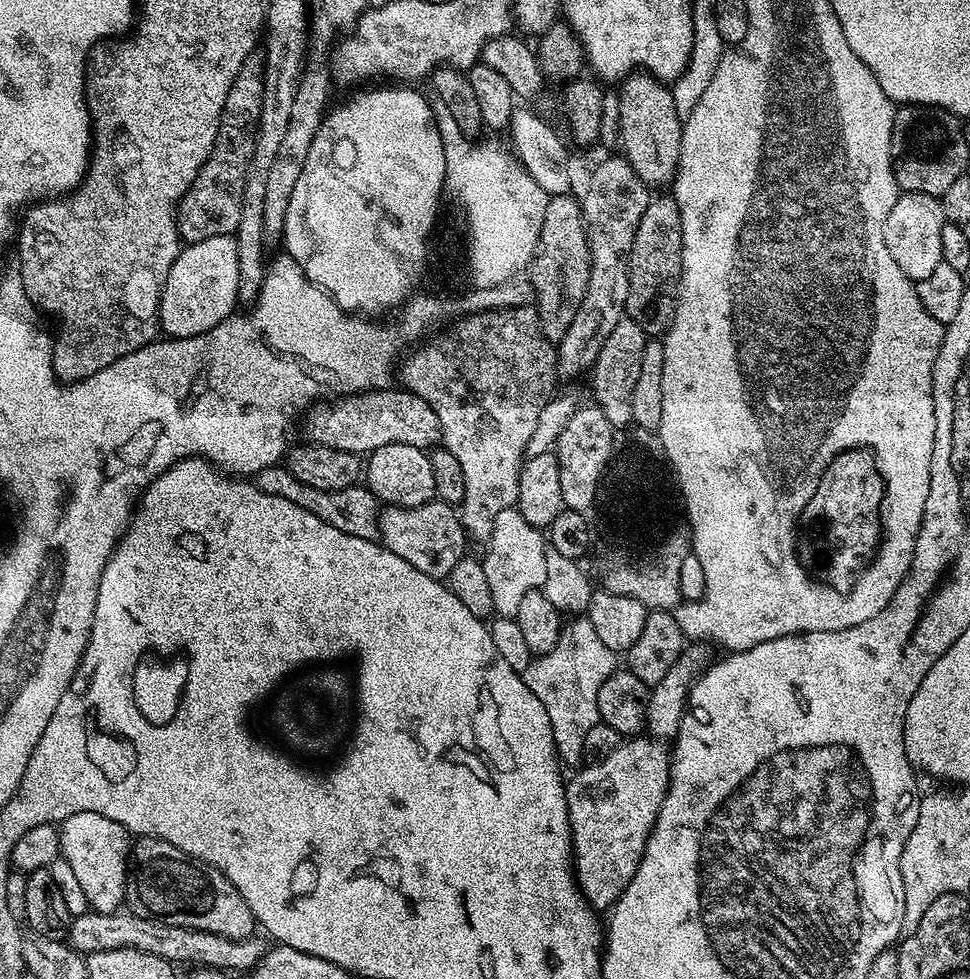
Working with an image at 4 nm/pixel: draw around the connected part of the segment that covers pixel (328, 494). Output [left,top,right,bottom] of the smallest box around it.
[270,466,382,541]

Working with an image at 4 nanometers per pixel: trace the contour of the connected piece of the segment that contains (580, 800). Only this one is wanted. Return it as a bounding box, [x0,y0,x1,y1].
[564,734,669,910]

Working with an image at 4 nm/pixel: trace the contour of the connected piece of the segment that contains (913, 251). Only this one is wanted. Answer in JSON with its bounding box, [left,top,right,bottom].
[884,191,946,282]

